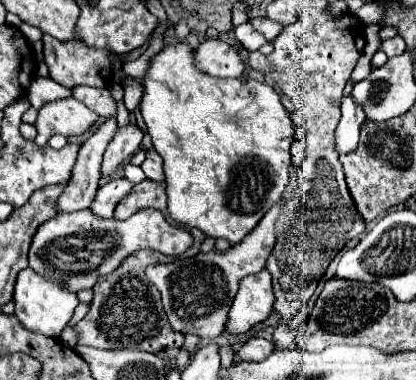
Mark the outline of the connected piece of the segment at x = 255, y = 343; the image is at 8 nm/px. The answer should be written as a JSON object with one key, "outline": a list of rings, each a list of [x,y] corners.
{"outline":[[[250,337],[238,351],[240,357],[268,357],[274,351],[274,343],[262,337]]]}

